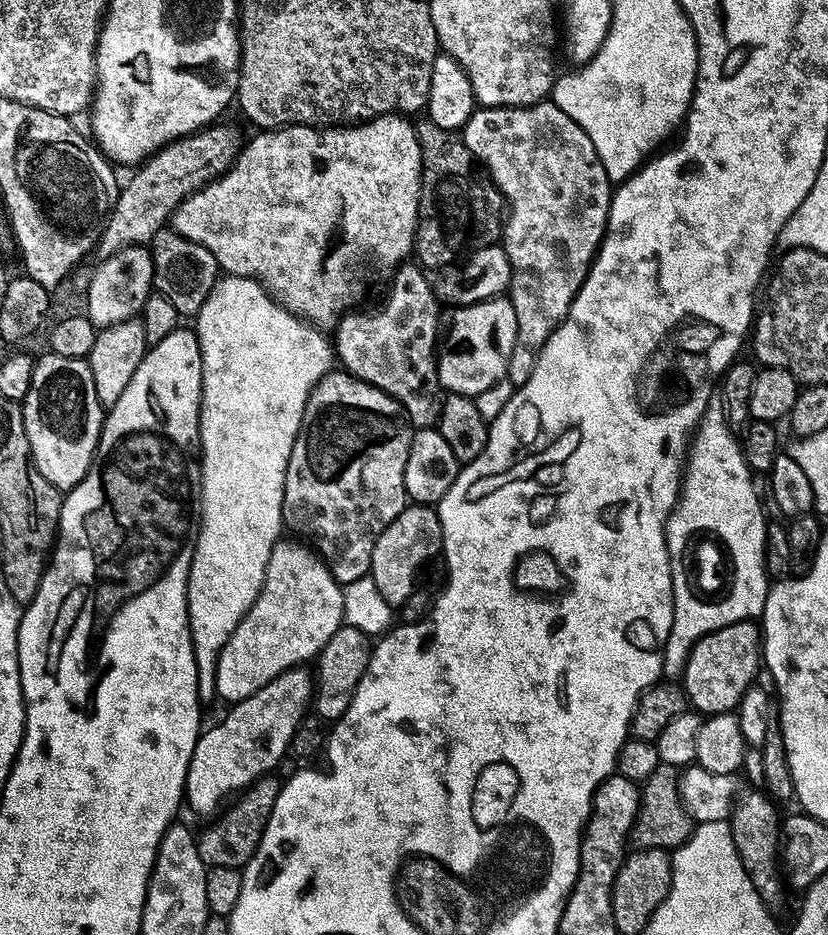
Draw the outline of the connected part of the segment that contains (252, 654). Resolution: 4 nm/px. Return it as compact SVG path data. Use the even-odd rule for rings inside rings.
M278 542L272 548L266 578L254 606L238 622L230 642L218 658L216 671L216 694L222 701L235 702L244 700L252 692L257 692L266 682L273 680L279 672L287 668L305 665L308 659L319 657L320 651L330 642L330 638L344 624L344 590L341 584L332 577L327 564L311 547L300 544Z

